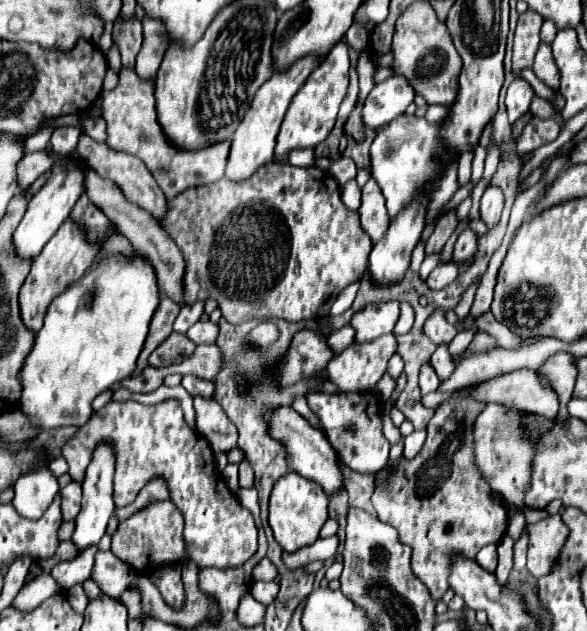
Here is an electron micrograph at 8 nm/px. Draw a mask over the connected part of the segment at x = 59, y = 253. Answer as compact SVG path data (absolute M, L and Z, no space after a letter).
M68 218L68 222L64 222L64 226L60 226L60 230L52 236L52 242L48 242L48 246L44 246L44 250L34 258L32 270L20 290L20 312L22 312L22 320L28 326L28 330L32 330L32 332L40 330L46 308L52 302L52 298L56 298L56 294L60 294L60 290L64 290L64 286L68 286L68 282L86 274L86 270L92 266L98 250L100 250L100 246L98 244L92 246L86 240L84 230L70 218Z

